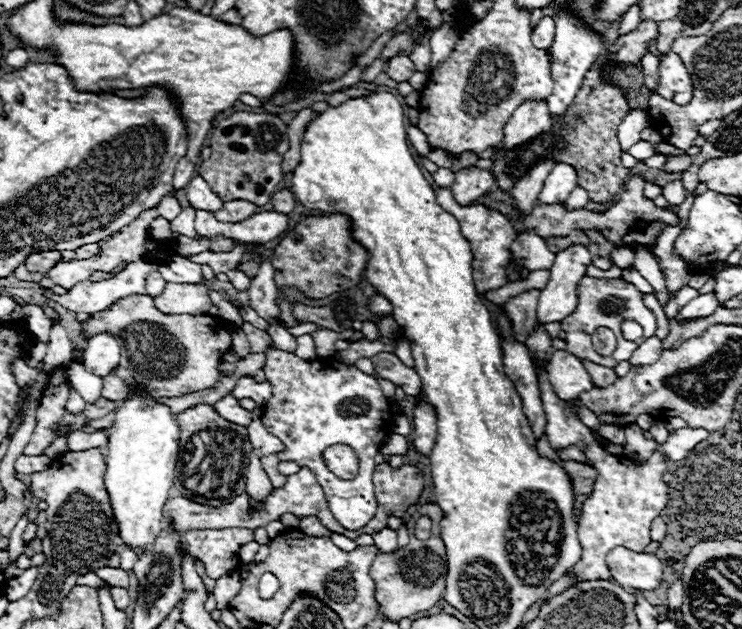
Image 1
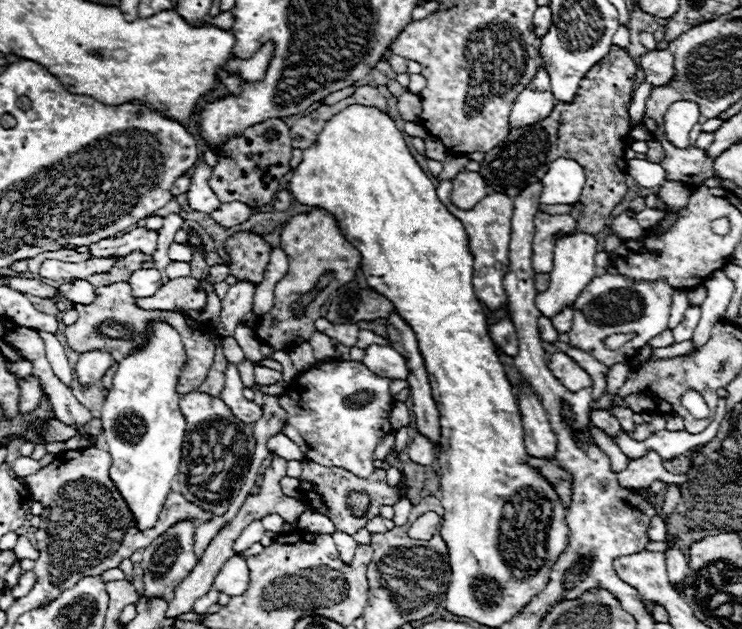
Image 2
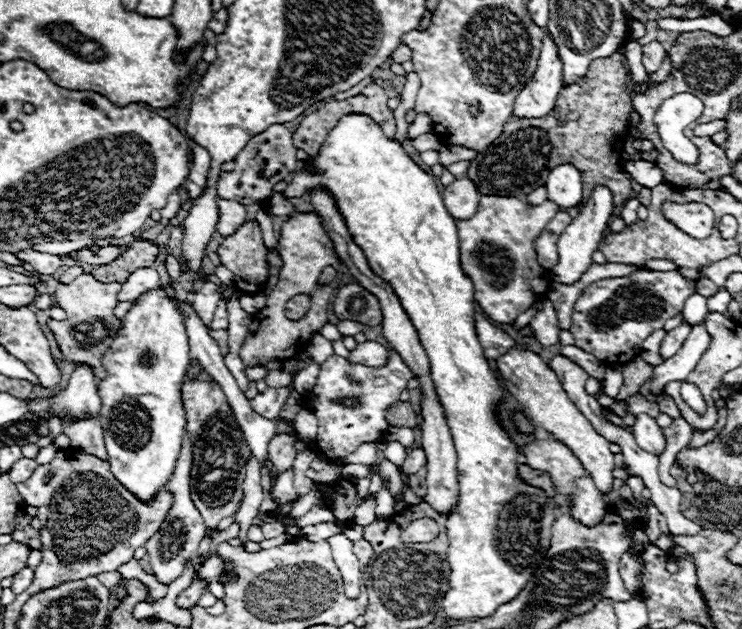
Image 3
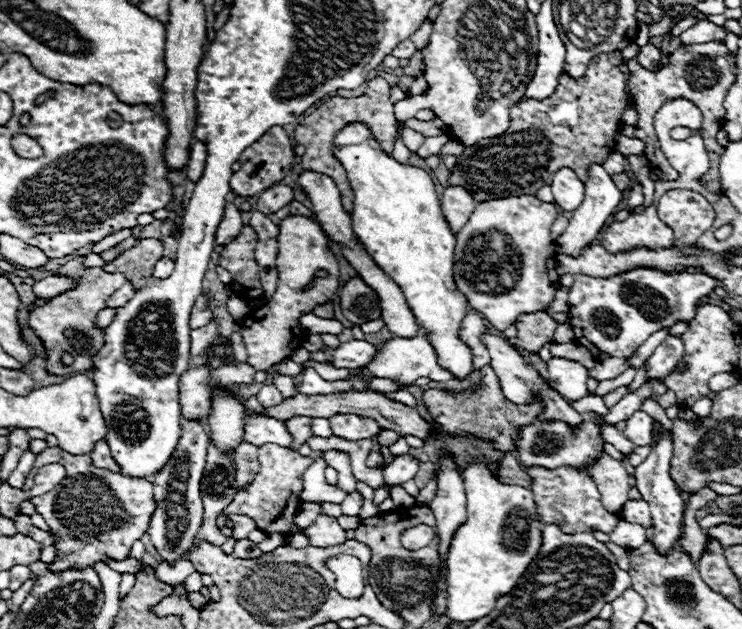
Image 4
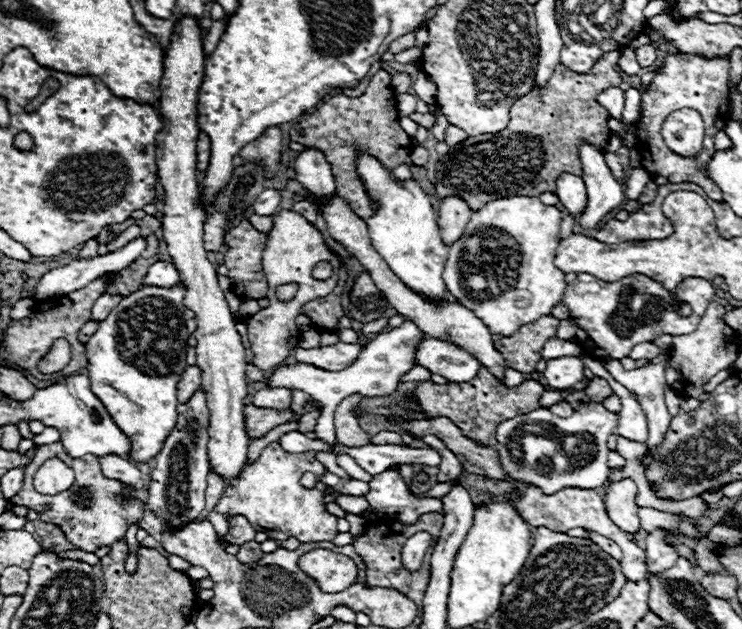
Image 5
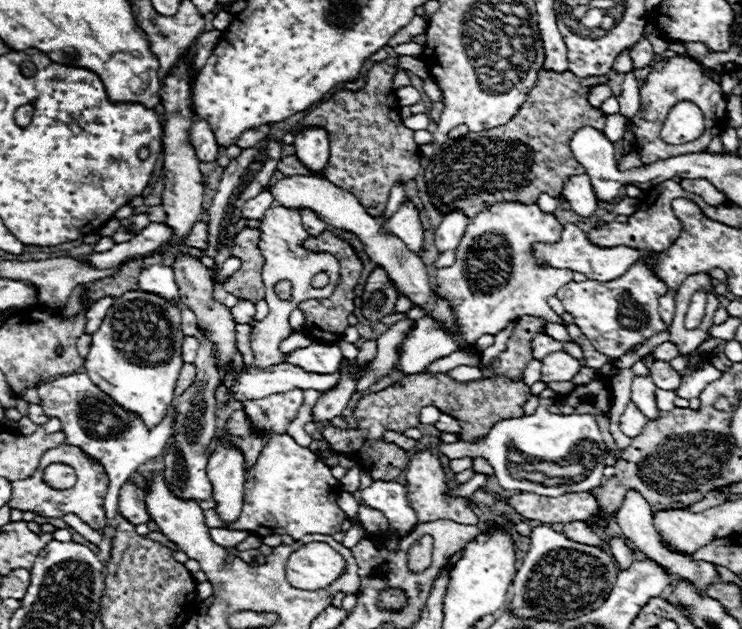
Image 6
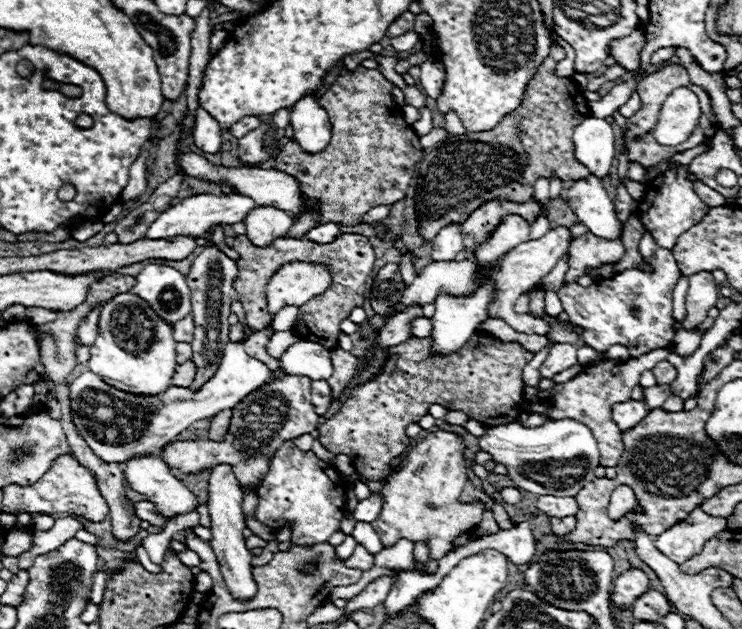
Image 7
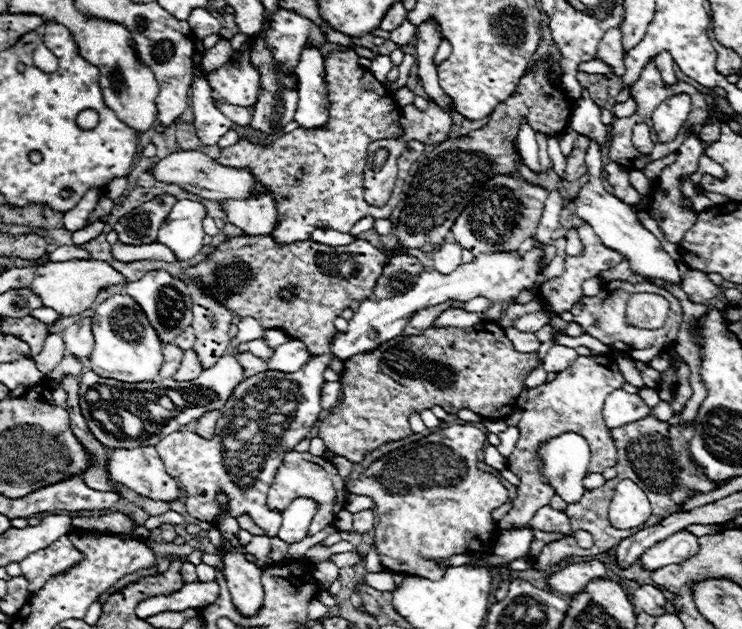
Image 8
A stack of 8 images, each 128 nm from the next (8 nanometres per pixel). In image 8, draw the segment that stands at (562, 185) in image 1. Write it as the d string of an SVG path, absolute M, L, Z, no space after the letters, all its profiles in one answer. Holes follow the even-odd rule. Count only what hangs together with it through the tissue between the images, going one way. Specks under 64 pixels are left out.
M590 142L590 148L586 152L586 162L588 162L588 182L580 188L578 196L574 198L576 204L576 214L594 228L596 236L608 246L618 250L624 258L630 260L630 266L634 272L650 276L650 278L658 278L658 280L670 280L680 284L680 276L678 276L678 266L676 262L664 252L664 248L660 246L660 242L648 232L644 230L644 226L640 224L636 212L624 204L622 200L614 198L612 194L608 194L602 186L602 154L598 150L598 146L594 142Z

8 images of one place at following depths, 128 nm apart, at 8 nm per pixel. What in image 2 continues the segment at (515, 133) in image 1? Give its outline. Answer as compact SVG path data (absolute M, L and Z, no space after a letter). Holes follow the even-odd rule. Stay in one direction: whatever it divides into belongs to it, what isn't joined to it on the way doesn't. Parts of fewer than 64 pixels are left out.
M540 68L540 74L530 82L528 88L524 88L510 112L508 126L518 128L518 126L532 126L544 118L550 116L552 108L556 106L554 94L550 90L550 78L544 68Z

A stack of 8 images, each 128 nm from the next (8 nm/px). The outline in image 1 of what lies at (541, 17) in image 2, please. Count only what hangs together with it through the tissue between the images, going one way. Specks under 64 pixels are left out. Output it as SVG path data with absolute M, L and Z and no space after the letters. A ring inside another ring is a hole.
M544 16L536 30L532 32L532 42L536 48L540 50L548 50L552 46L552 40L554 40L554 20L550 16Z

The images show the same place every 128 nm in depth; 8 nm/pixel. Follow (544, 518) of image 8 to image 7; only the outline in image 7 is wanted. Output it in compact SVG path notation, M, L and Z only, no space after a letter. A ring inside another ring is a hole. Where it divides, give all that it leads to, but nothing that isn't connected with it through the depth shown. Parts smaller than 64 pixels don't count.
M568 516L568 518L548 518L550 522L550 530L558 536L566 536L576 528L576 518Z

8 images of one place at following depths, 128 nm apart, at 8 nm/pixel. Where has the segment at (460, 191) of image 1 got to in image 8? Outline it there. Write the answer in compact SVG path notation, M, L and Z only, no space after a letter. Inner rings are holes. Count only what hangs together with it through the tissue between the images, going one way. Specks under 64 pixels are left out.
M454 240L442 242L434 250L434 268L444 272L444 274L452 272L460 264L460 252L462 252L462 248Z

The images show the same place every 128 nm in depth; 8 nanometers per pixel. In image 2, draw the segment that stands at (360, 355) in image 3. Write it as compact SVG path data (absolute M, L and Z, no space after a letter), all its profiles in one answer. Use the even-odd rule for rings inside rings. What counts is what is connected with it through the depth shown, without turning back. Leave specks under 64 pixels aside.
M368 346L364 356L364 366L372 370L374 374L380 374L390 380L406 380L408 378L408 366L400 352L396 352L390 346Z

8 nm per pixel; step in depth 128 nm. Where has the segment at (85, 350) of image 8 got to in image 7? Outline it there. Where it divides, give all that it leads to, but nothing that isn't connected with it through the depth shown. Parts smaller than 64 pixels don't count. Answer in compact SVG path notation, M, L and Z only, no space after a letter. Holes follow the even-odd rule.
M96 306L96 308L94 308L94 310L80 322L80 326L78 326L78 330L76 330L76 336L80 338L80 344L84 344L84 346L92 346L92 342L96 340L96 336L98 336L100 310L102 310L102 306Z

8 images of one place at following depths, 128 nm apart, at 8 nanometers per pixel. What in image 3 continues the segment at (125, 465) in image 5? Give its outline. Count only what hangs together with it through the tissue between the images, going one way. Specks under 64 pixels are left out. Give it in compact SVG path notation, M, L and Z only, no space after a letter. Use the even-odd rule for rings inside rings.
M64 418L62 432L72 440L72 448L94 454L98 458L106 458L106 446L104 446L104 434L100 418L84 418L84 420L70 420Z

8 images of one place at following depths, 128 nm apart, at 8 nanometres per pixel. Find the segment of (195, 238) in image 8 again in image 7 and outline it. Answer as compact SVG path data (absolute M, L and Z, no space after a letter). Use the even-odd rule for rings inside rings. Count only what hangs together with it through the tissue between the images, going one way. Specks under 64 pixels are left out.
M198 194L198 196L190 196L186 200L182 200L180 204L168 208L166 212L162 212L152 226L146 232L146 240L160 240L160 238L172 238L172 236L196 236L200 238L208 226L216 224L216 222L226 222L226 224L236 224L242 222L250 210L254 210L258 204L248 198L248 196L212 196L212 194Z

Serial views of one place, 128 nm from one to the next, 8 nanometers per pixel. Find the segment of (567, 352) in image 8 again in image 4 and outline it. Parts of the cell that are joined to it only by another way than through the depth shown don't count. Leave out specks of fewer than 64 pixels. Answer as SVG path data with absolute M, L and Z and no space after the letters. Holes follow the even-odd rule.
M566 358L548 360L548 380L550 384L568 400L580 400L588 396L588 370L578 362L568 362Z

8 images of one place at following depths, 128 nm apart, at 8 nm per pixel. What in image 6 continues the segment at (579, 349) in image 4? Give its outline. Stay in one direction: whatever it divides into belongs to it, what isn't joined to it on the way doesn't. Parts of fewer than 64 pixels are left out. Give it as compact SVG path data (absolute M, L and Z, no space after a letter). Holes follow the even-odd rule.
M542 334L540 338L534 338L532 344L534 344L532 352L534 352L534 358L536 360L542 360L542 358L546 358L552 352L562 352L564 350L564 344L562 342L558 342L558 340L554 340L554 338L546 336L546 334Z

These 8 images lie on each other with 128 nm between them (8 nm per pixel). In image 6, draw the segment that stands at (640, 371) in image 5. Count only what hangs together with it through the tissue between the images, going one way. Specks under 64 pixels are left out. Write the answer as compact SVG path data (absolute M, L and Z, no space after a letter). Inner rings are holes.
M634 376L632 380L632 402L642 410L642 414L648 420L656 420L660 416L660 410L656 406L656 384L652 382L652 376Z

